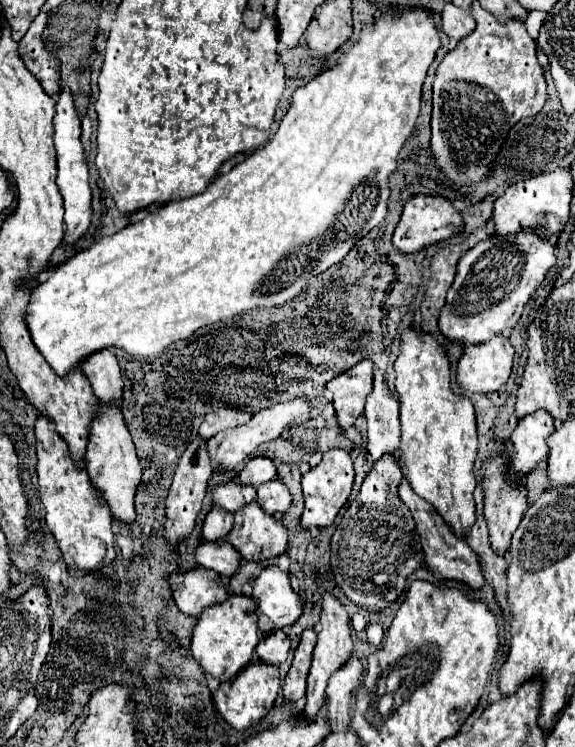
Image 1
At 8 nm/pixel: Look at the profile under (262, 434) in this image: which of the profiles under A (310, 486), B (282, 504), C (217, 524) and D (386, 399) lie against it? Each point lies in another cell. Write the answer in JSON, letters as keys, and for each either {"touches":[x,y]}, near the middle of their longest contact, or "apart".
{"A":"apart","B":"apart","C":"apart","D":"apart"}

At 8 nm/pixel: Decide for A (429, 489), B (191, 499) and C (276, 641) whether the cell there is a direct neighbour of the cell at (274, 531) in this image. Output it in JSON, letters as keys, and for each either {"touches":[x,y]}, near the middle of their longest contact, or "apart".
{"A":"apart","B":"apart","C":"apart"}

